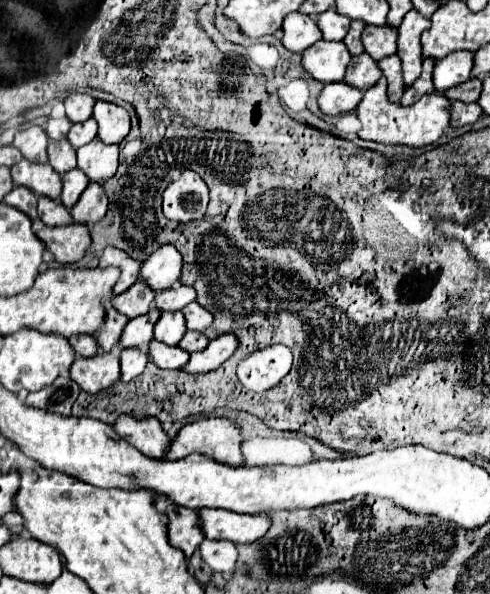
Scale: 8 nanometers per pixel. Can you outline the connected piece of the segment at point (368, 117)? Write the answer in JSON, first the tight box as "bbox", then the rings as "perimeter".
{"bbox":[356,77,452,147],"perimeter":[[[382,77],[374,87],[364,91],[364,99],[356,107],[356,115],[362,123],[358,137],[374,139],[380,143],[404,143],[412,147],[422,147],[422,145],[436,143],[444,135],[444,131],[450,125],[450,109],[452,109],[452,101],[444,93],[438,93],[438,91],[426,93],[414,105],[404,107],[388,99],[386,87],[388,87],[388,81]]]}

